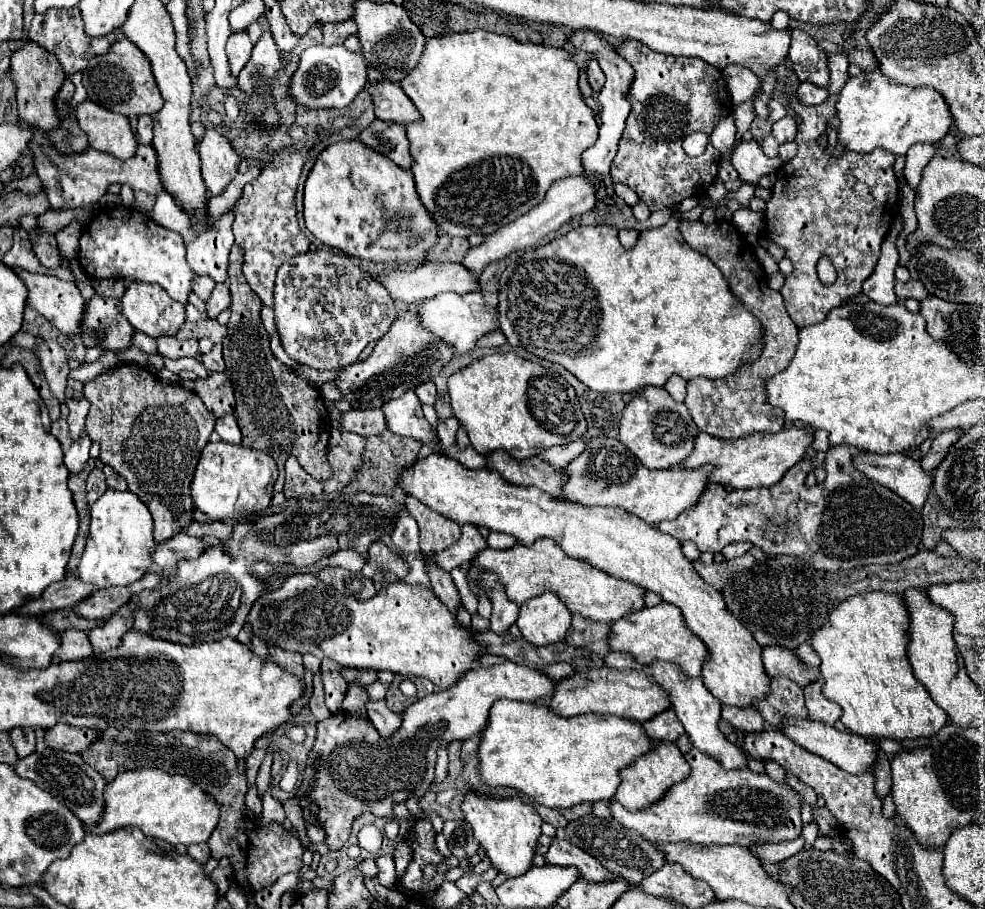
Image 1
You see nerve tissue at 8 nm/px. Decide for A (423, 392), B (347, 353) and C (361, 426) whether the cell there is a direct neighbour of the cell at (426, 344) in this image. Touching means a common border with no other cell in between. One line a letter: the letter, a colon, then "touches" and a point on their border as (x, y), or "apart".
A: touches (422, 382)
B: touches (387, 329)
C: touches (366, 408)

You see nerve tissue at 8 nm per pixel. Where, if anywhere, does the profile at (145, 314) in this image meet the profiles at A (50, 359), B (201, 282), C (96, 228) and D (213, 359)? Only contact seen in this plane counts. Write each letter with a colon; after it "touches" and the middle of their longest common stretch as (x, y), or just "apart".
A: apart
B: apart
C: touches (163, 288)
D: apart

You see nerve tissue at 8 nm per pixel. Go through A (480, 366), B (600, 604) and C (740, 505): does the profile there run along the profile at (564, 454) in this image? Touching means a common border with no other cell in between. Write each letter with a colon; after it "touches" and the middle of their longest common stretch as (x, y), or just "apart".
A: touches (560, 444)
B: apart
C: apart

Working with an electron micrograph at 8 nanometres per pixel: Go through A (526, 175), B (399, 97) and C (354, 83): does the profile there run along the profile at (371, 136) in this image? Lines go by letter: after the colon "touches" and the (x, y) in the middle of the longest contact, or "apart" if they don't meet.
A: touches (409, 147)
B: touches (390, 121)
C: apart

